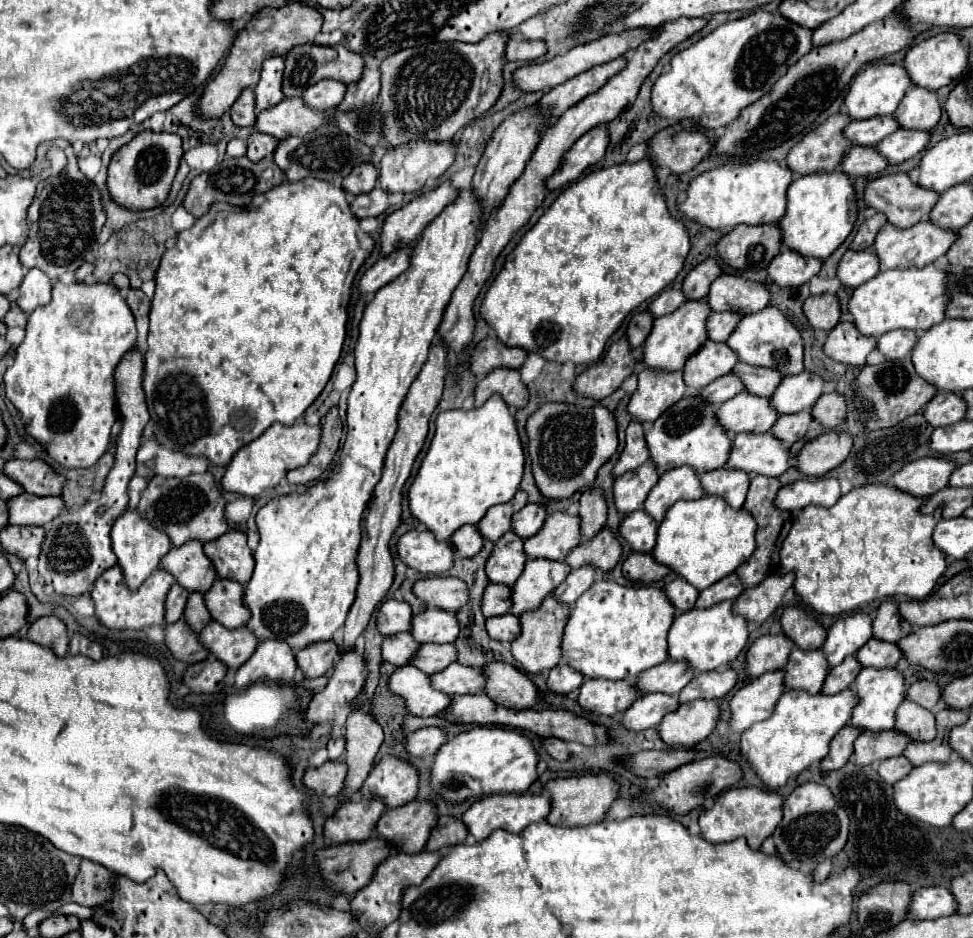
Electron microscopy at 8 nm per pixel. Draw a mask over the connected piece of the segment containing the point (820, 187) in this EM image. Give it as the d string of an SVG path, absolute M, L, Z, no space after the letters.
M833 170L807 174L793 180L787 192L787 214L779 224L783 230L783 244L787 248L811 258L825 260L851 234L855 220L857 220L857 198L853 180L849 174Z

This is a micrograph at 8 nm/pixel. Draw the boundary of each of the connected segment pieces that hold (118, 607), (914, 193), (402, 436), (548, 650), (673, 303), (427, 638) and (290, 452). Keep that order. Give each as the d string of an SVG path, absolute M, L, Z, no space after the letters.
M115 564L109 570L105 570L93 584L91 598L95 600L95 614L107 628L117 630L143 630L147 626L161 624L165 618L165 596L173 582L175 578L167 570L159 568L139 586L137 592L131 592L125 586L125 580L121 578L121 566Z
M905 172L879 176L879 178L871 180L865 188L867 206L873 206L875 210L887 214L887 220L901 228L909 228L909 226L917 224L919 220L927 220L927 216L933 210L933 206L937 204L937 200L939 200L939 194L933 194L931 190L917 186L917 182L913 182L909 178L909 174L905 174Z
M437 340L437 346L433 346L429 350L429 358L423 364L417 380L411 384L405 402L401 406L399 412L399 428L395 434L395 440L387 452L387 460L385 460L385 468L383 468L383 476L381 482L375 488L373 500L369 504L367 516L365 516L365 528L367 534L363 532L363 540L361 540L361 548L359 548L359 556L357 556L357 566L359 566L359 588L357 588L357 598L347 614L345 626L343 626L343 648L341 650L349 650L349 646L355 644L357 636L365 630L371 614L375 612L375 608L381 604L381 600L385 598L387 590L393 584L393 576L395 576L395 564L393 564L393 556L391 556L391 536L397 530L397 526L401 524L401 500L403 500L403 486L411 474L413 462L417 458L417 454L423 448L423 442L427 438L427 430L429 430L429 418L433 414L433 410L437 408L437 402L441 398L443 392L443 384L445 384L445 374L447 374L447 364L445 364L445 356L447 350L443 348L441 340Z
M549 594L537 610L529 610L519 616L521 618L521 634L513 640L511 652L525 672L537 674L537 672L551 670L559 664L559 660L561 660L561 634L563 634L565 622L569 620L569 614L571 614L571 606L561 604L553 594Z
M667 288L663 290L649 306L649 312L657 318L657 316L665 316L665 314L671 314L673 310L677 310L683 302L685 302L685 294L681 288Z
M429 606L425 612L413 616L411 634L421 644L425 644L425 642L435 642L435 644L455 642L457 634L459 634L457 618L453 612L437 610L437 608Z
M273 424L257 440L249 442L233 456L221 484L229 492L239 492L243 496L257 498L259 492L263 492L265 488L275 488L289 470L305 466L309 458L315 454L319 440L321 440L321 424L317 426Z

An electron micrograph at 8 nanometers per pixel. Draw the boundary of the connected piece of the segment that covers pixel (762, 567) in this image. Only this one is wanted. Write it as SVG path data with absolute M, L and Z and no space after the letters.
M753 476L751 478L751 486L749 486L747 500L745 500L745 508L755 516L759 528L757 528L757 550L753 552L749 562L745 562L743 566L737 568L737 574L739 574L741 582L745 584L745 588L757 586L765 576L769 576L777 568L777 554L779 554L781 542L787 536L789 526L791 526L791 512L779 510L773 504L779 488L781 488L779 478L765 478L765 476Z

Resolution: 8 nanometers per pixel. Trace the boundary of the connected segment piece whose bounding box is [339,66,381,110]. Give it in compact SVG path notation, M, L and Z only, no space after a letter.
M365 66L361 80L347 86L347 94L345 94L343 102L339 104L339 108L341 110L355 110L355 108L363 108L365 104L373 104L379 96L379 88L381 88L379 68L371 70Z

